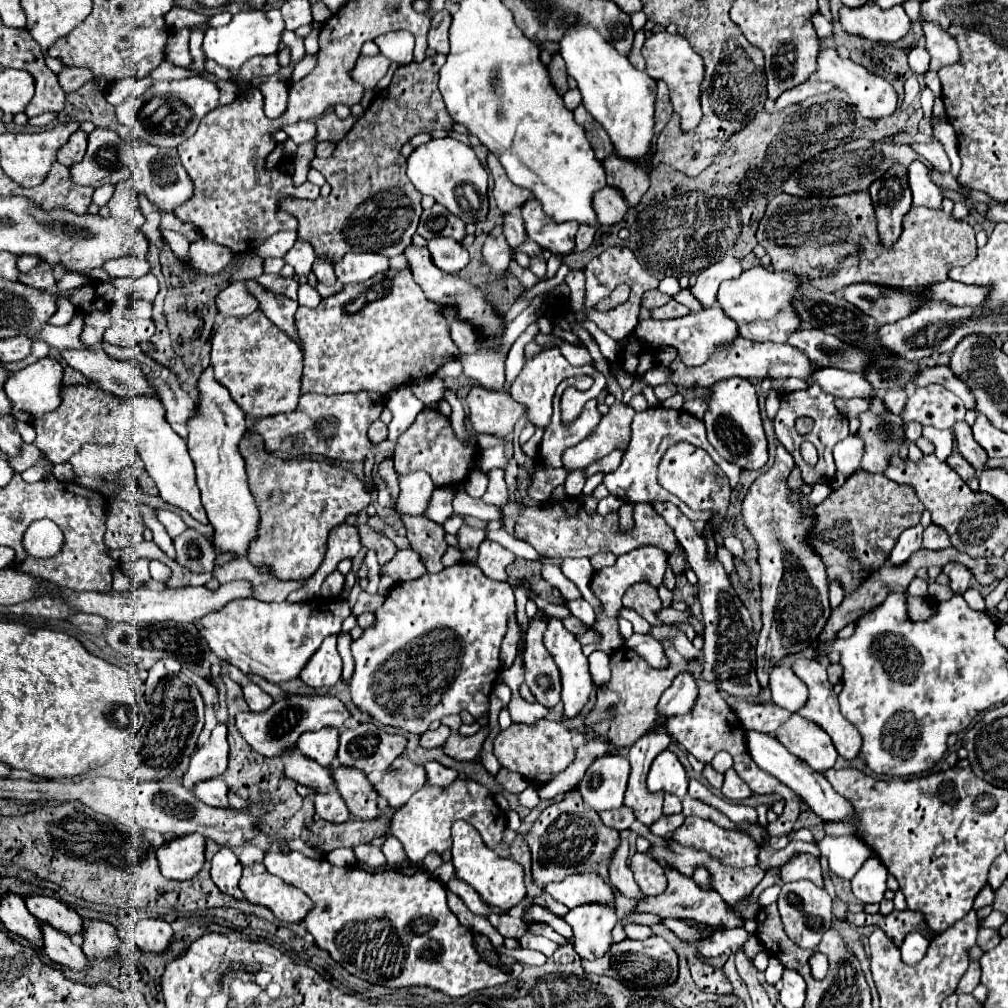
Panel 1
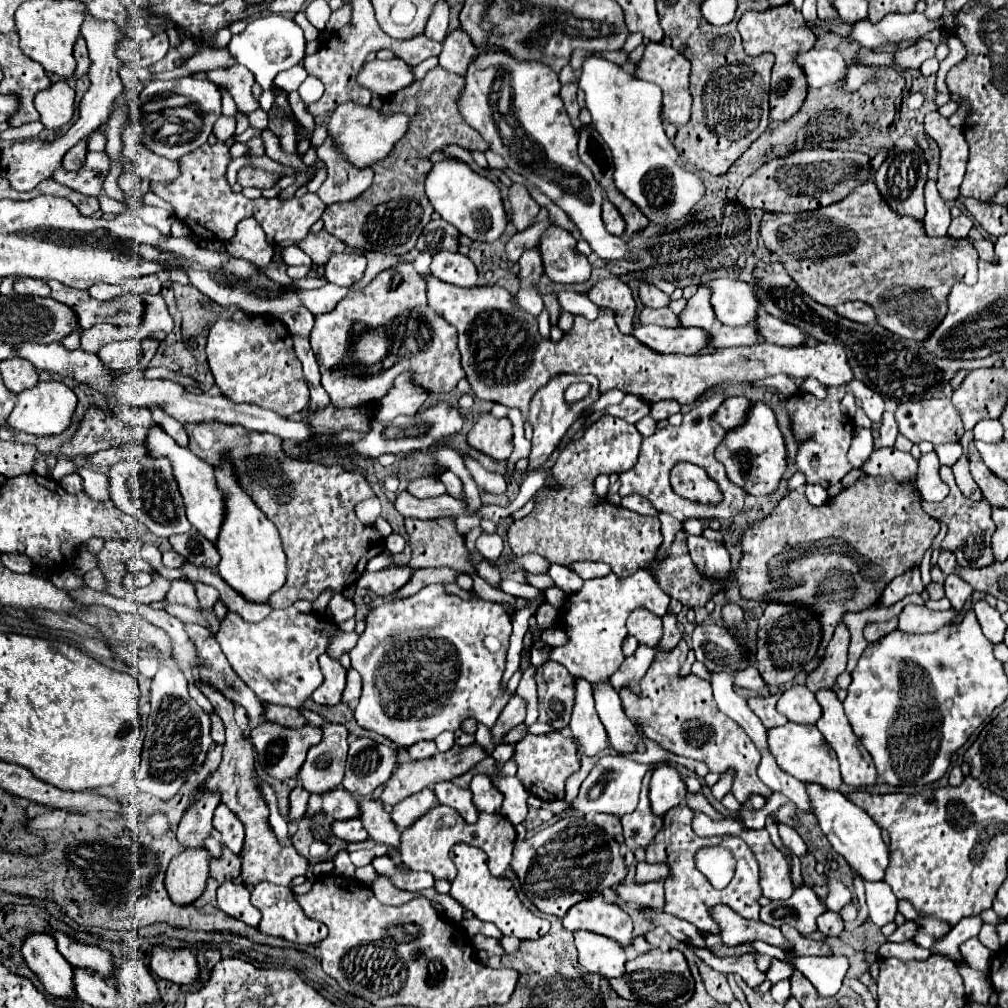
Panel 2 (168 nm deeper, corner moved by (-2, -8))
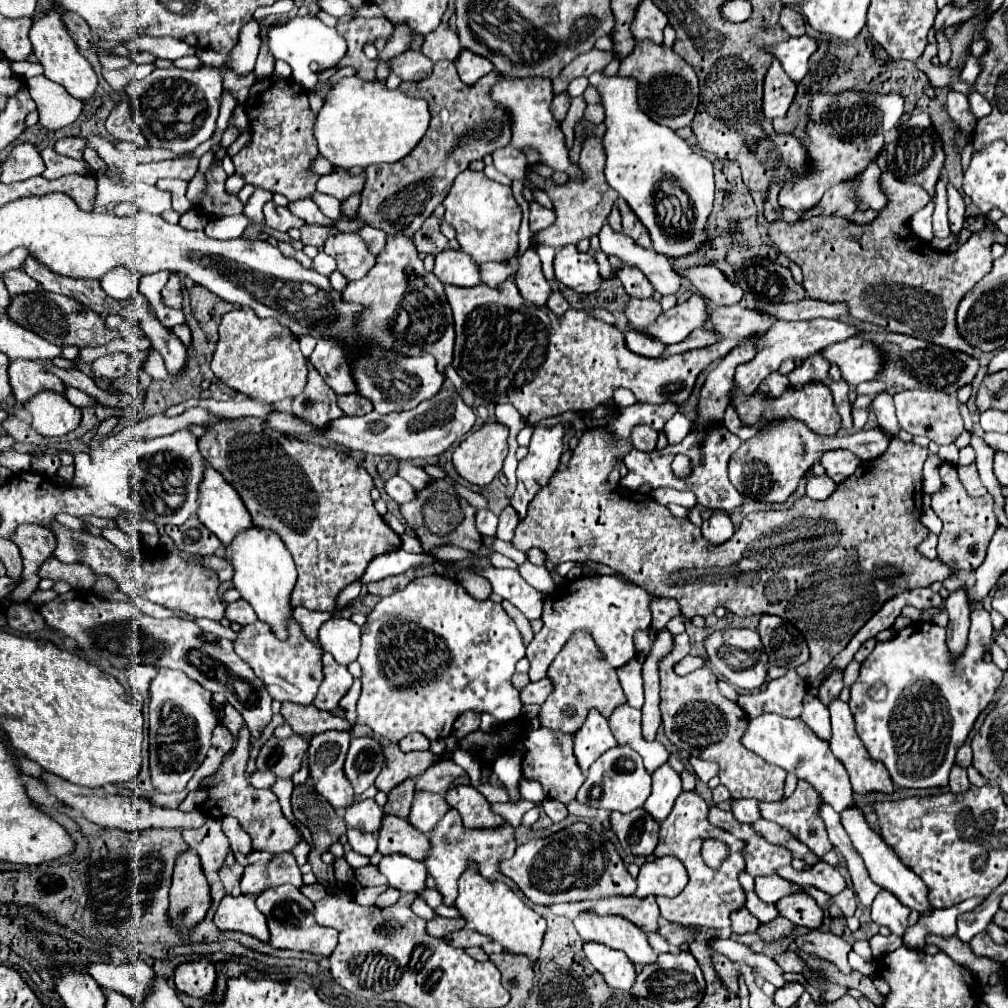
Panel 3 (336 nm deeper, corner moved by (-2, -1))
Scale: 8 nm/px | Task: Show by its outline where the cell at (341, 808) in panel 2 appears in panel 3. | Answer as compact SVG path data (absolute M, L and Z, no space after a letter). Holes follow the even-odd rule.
M371 798L355 800L351 806L347 806L347 810L343 810L343 820L347 822L347 826L373 834L377 834L381 826L381 818L383 818L383 810Z

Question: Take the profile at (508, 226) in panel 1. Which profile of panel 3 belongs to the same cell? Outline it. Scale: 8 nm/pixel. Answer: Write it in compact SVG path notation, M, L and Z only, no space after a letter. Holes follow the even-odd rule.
M529 246L519 258L519 270L515 274L515 284L523 298L533 302L535 306L545 306L551 286L547 284L541 272L541 260L535 246Z

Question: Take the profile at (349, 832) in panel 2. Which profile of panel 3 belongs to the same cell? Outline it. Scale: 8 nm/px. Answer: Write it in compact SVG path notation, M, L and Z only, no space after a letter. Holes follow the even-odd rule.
M347 830L347 838L349 838L349 844L355 852L363 854L363 856L373 856L377 852L377 838L373 834L363 834L361 830Z

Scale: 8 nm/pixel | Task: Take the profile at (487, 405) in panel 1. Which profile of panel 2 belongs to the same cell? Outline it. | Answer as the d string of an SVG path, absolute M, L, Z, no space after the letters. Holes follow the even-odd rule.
M485 413L471 427L467 443L495 461L507 461L513 451L511 421L507 417L495 419L491 413Z

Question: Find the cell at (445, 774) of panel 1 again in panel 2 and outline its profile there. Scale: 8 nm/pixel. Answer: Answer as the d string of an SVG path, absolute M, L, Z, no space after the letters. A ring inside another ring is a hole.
M443 781L443 783L435 785L435 795L437 795L439 803L443 803L447 807L453 807L465 819L465 823L475 823L477 821L479 811L471 801L471 797L473 797L471 791L461 789L461 787L453 785L451 781Z

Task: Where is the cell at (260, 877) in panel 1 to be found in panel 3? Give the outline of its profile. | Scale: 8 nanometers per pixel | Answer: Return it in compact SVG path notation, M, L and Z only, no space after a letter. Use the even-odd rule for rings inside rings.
M277 886L275 890L263 890L255 898L257 908L267 916L273 948L289 948L301 952L313 952L319 956L329 956L337 944L337 932L333 928L323 928L313 918L313 902L305 898L295 886Z

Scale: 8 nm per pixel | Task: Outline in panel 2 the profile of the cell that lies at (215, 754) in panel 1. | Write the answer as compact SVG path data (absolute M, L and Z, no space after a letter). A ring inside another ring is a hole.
M199 797L195 801L195 809L187 809L179 829L177 829L177 841L183 847L199 849L205 847L205 839L211 837L213 831L213 811L219 805L219 797Z

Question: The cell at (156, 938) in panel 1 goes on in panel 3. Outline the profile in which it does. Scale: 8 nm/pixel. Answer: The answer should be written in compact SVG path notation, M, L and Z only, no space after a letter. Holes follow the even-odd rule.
M205 958L183 962L175 968L173 978L179 992L185 992L195 998L207 998L213 992L215 966Z

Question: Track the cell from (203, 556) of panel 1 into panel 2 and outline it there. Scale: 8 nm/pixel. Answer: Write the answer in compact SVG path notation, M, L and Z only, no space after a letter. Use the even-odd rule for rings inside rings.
M191 529L189 533L183 533L183 535L169 537L169 543L179 555L183 555L189 563L193 563L197 567L215 569L219 565L217 547L195 529Z

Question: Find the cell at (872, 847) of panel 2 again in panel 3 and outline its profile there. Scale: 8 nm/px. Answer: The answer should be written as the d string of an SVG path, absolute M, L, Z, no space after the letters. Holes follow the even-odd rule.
M849 806L839 816L841 816L841 822L843 822L843 828L847 830L847 836L851 838L851 844L855 846L855 852L863 858L863 864L865 864L871 880L875 880L881 888L893 892L911 910L917 910L917 912L929 910L931 904L927 902L927 888L925 888L925 884L919 880L919 876L915 876L911 870L907 870L907 866L903 866L903 862L899 862L899 856L895 854L895 850L891 850L891 846L887 846L883 836L877 834L875 830L871 830L871 826L865 820L861 808Z

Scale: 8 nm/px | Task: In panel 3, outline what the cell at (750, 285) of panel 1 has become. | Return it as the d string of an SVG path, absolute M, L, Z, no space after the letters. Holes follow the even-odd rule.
M711 264L695 266L683 274L699 290L699 294L707 298L713 306L733 306L743 298L743 290Z

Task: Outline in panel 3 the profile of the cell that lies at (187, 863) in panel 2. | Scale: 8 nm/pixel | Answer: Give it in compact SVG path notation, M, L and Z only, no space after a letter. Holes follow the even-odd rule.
M185 850L175 860L169 900L169 918L183 930L193 928L205 918L205 912L211 904L209 882L199 866L199 856L193 850Z

